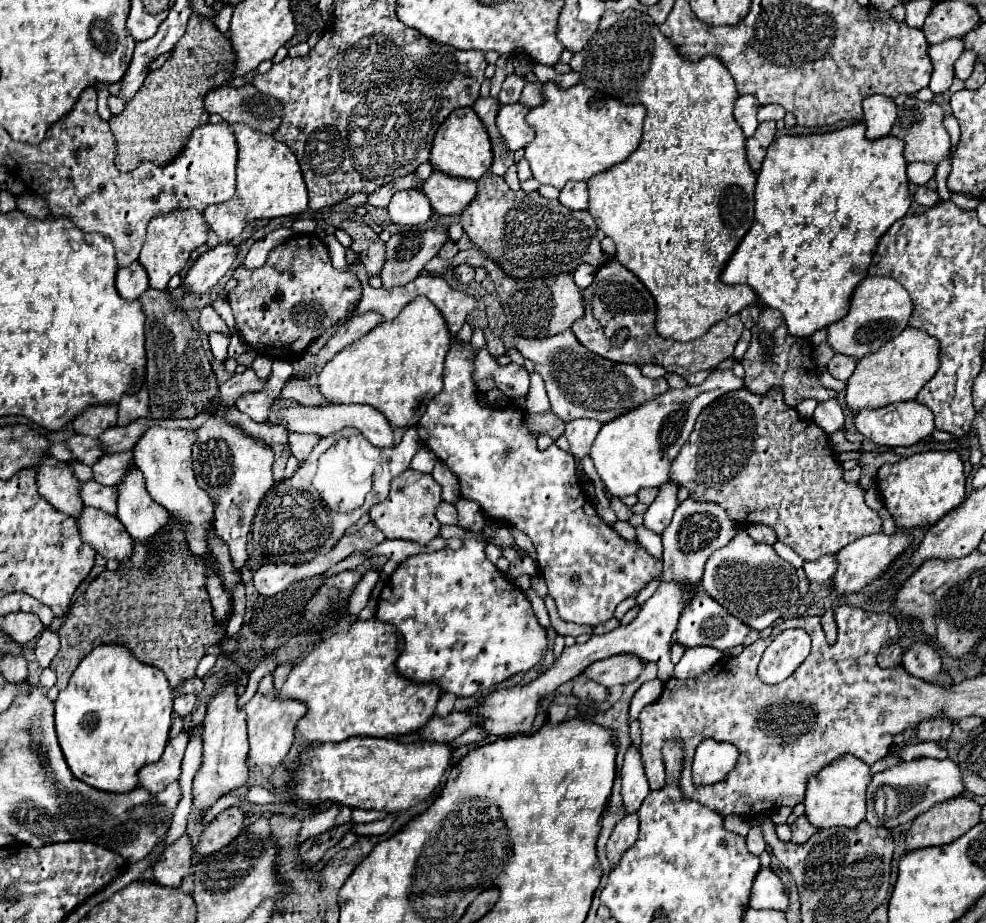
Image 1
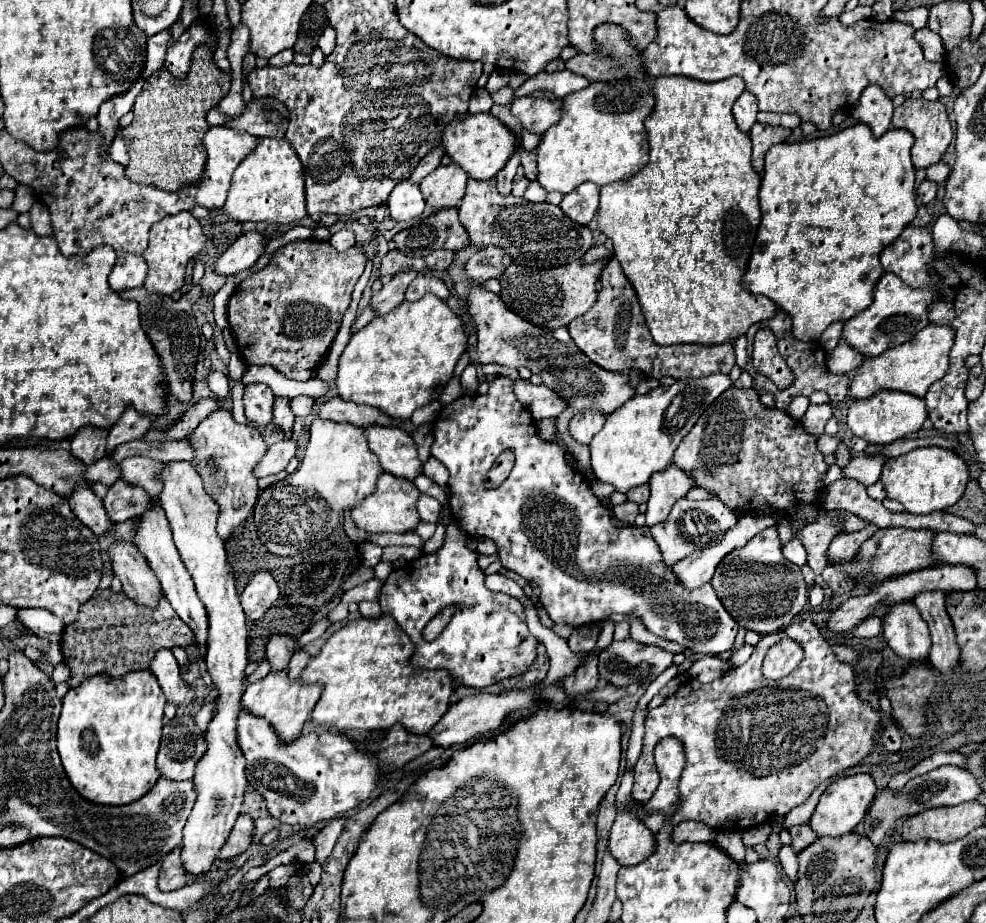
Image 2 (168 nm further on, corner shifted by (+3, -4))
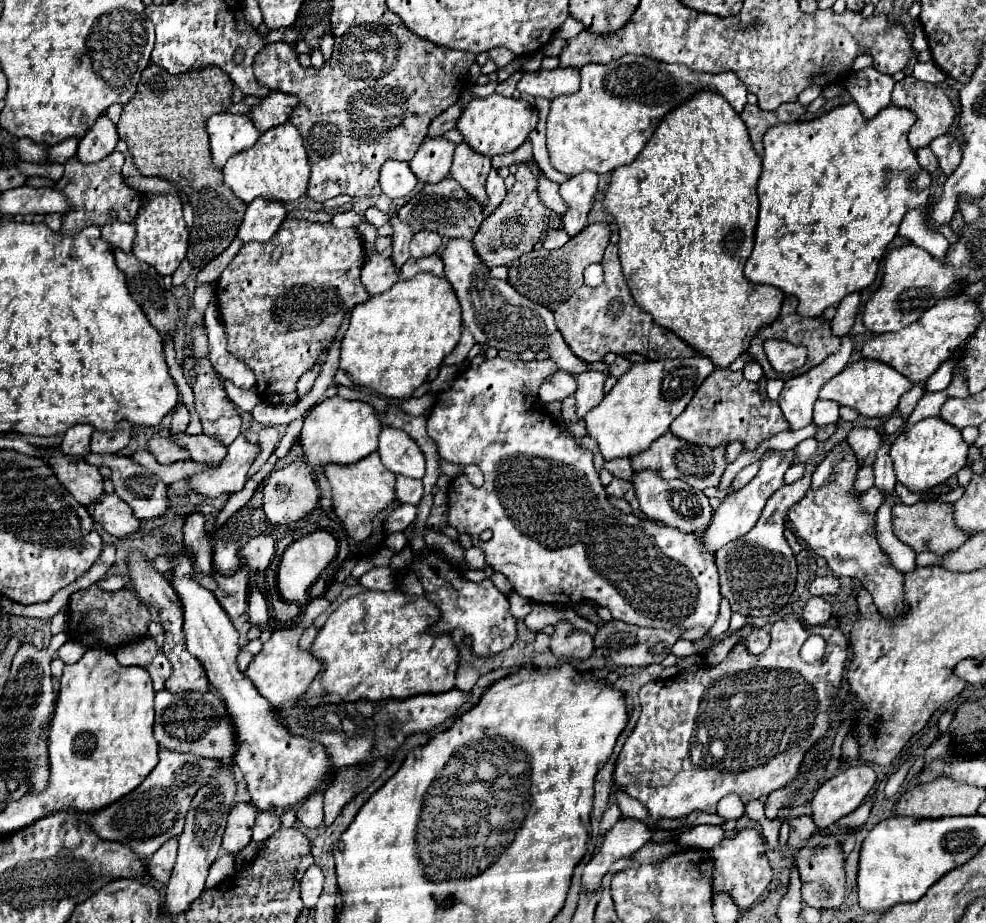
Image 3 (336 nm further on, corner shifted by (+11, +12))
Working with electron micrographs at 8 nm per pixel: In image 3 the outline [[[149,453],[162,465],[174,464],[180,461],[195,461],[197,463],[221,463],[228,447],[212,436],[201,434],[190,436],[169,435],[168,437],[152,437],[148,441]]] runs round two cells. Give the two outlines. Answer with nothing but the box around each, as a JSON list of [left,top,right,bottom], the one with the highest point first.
[[168,433,228,463],[148,437,192,465]]

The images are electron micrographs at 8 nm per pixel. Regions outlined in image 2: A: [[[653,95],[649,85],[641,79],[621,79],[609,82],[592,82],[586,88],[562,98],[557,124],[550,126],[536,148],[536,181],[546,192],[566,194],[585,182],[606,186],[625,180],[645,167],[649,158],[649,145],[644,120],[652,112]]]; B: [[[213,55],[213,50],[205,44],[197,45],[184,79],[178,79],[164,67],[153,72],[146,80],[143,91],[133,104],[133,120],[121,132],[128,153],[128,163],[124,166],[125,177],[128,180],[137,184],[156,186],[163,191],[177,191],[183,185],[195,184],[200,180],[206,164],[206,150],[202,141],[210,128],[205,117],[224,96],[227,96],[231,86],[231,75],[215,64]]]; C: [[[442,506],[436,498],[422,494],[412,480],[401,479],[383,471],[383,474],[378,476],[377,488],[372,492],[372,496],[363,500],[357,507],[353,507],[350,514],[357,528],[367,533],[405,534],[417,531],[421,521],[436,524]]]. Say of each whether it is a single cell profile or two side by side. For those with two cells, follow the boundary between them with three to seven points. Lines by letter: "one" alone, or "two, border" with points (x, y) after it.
A: one
B: one
C: two, border (422, 494), (416, 502), (416, 511), (421, 520)

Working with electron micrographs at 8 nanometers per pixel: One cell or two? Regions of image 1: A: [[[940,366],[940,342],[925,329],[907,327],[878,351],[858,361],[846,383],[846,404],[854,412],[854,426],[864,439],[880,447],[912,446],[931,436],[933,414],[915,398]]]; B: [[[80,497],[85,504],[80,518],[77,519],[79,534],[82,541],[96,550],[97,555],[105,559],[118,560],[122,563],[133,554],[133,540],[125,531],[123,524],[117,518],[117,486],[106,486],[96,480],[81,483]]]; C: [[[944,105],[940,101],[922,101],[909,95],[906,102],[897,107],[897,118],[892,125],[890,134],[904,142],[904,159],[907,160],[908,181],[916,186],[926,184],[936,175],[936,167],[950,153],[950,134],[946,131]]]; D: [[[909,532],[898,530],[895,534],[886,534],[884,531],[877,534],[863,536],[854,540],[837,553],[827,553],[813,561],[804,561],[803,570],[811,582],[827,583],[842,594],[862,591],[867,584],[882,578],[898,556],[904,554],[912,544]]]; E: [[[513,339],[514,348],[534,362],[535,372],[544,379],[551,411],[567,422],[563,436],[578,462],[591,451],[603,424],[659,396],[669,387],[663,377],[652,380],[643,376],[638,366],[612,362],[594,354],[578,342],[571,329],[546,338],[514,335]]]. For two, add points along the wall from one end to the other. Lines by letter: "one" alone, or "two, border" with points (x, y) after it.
A: two, border (914, 400), (893, 401), (875, 408), (864, 407), (854, 413)
B: two, border (85, 506), (90, 505), (116, 515)
C: two, border (908, 163), (911, 161), (925, 161), (936, 165)
D: two, border (837, 553), (838, 569), (831, 577), (830, 582)
E: two, border (567, 423), (571, 419), (579, 417), (592, 417), (602, 424)

